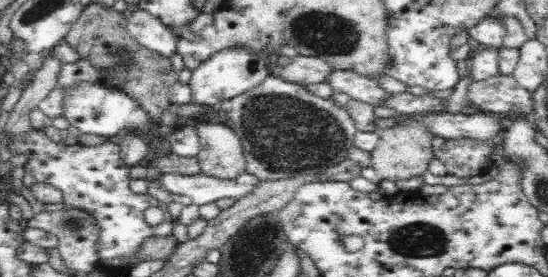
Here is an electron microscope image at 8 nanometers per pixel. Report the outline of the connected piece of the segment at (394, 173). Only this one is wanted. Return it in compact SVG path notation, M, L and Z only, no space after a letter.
M424 111L424 113L414 113L410 117L405 117L402 122L396 123L387 129L379 129L375 135L379 138L378 145L371 151L371 167L375 169L375 173L380 179L388 179L388 181L396 181L399 179L410 179L410 177L421 176L428 170L428 163L435 157L432 141L434 134L422 124L424 117L430 115L440 115L442 111Z

